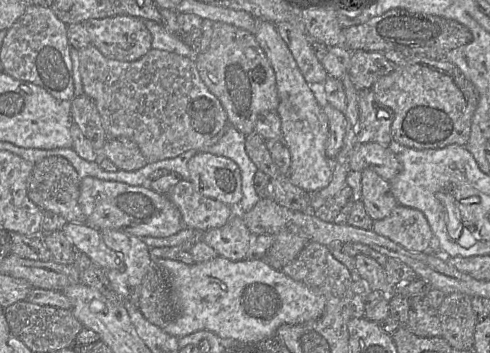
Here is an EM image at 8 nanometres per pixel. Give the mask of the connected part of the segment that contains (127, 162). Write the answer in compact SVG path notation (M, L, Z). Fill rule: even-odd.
M107 139L98 155L104 155L125 171L135 171L148 164L138 146L129 140Z

